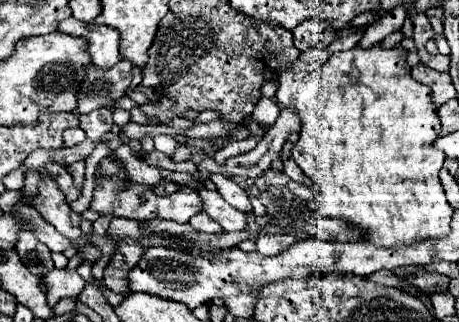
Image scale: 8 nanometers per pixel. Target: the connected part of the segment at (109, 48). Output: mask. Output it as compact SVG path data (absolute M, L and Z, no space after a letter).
M69 17L69 19L61 21L57 31L85 39L87 53L89 53L91 61L99 67L109 67L119 61L117 29L109 29L107 25L97 25L97 23L83 23L75 17Z

